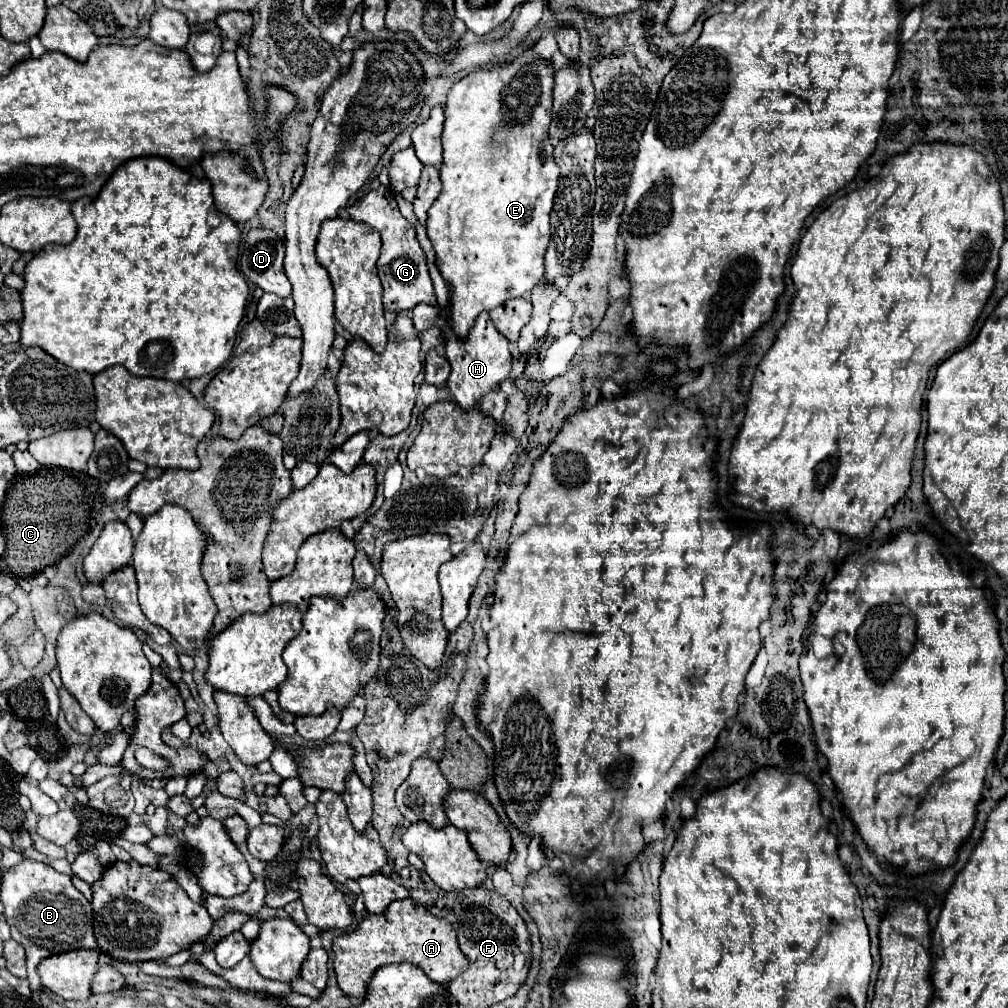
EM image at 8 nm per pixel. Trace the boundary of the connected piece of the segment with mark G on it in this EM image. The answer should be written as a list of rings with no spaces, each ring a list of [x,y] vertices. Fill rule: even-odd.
[[[390,187],[372,189],[366,197],[358,199],[352,207],[348,207],[350,219],[358,223],[366,223],[378,229],[382,237],[382,253],[378,259],[378,275],[384,287],[384,309],[386,311],[406,311],[414,309],[418,303],[436,305],[436,293],[432,287],[432,279],[428,273],[426,253],[422,251],[414,227],[400,215],[394,191]]]

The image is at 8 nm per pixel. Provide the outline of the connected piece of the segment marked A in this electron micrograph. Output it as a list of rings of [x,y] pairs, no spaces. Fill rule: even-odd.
[[[410,897],[392,901],[382,915],[368,915],[368,919],[362,919],[354,931],[338,937],[332,949],[338,987],[344,991],[344,995],[360,1001],[366,997],[374,971],[388,963],[408,961],[420,967],[436,983],[448,983],[468,969],[468,957],[458,947],[456,929],[452,923],[428,913]]]

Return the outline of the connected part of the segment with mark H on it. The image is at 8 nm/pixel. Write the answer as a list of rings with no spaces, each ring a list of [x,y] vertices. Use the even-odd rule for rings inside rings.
[[[480,313],[476,325],[470,329],[466,343],[448,335],[448,341],[444,343],[444,355],[452,367],[452,373],[448,377],[448,389],[452,391],[454,401],[464,411],[474,409],[488,391],[496,391],[502,385],[502,381],[510,377],[512,361],[514,361],[508,339],[496,331],[488,313]]]

